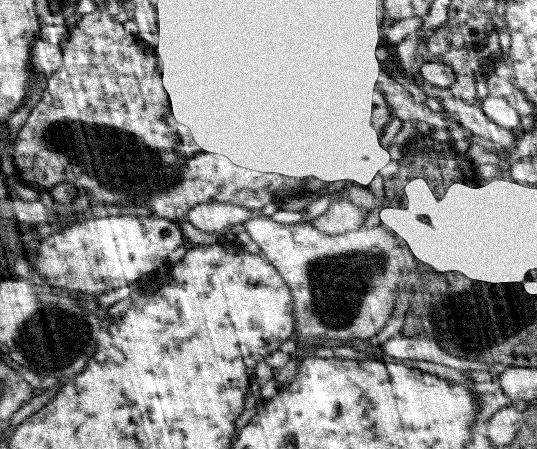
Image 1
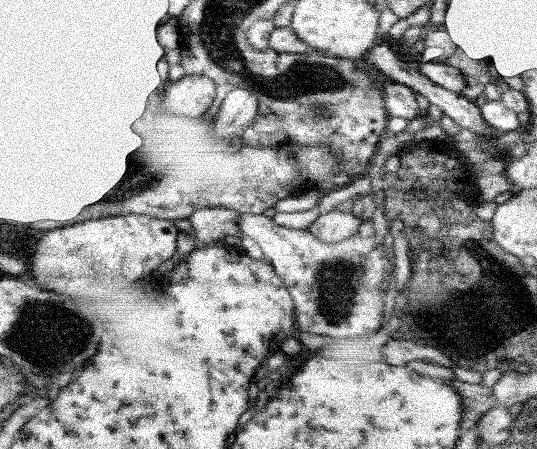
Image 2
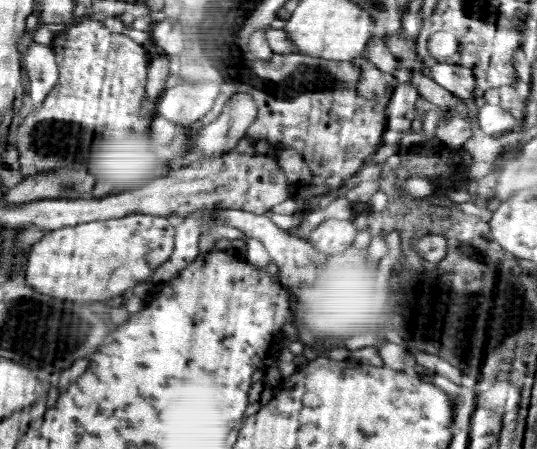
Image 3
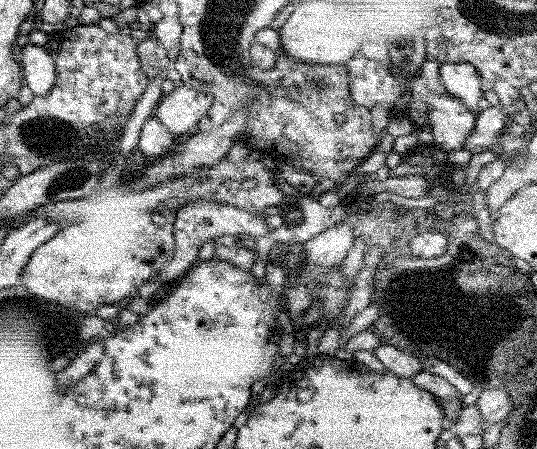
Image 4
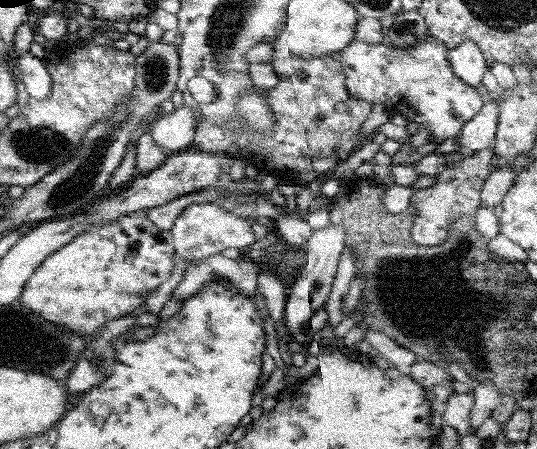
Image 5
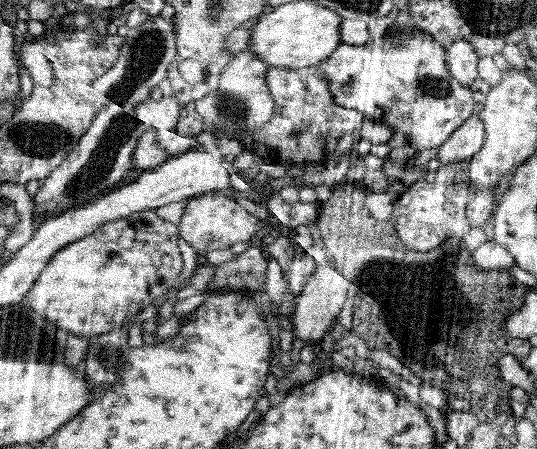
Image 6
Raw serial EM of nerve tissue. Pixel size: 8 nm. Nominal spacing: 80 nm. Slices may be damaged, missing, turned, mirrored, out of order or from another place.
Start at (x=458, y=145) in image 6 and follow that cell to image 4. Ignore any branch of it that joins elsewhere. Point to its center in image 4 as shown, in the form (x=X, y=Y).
(x=492, y=122)

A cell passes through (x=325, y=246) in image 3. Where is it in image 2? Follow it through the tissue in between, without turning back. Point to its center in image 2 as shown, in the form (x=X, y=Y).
(x=333, y=227)

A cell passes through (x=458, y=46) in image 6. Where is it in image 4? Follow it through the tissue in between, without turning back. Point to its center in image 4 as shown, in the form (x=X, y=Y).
(x=462, y=79)

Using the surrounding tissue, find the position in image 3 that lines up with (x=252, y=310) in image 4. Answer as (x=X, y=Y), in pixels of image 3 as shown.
(x=252, y=310)

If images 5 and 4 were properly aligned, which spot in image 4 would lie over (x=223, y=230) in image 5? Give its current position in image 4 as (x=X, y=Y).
(x=222, y=218)

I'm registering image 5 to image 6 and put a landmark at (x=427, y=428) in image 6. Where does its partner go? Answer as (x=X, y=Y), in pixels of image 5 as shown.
(x=416, y=408)

